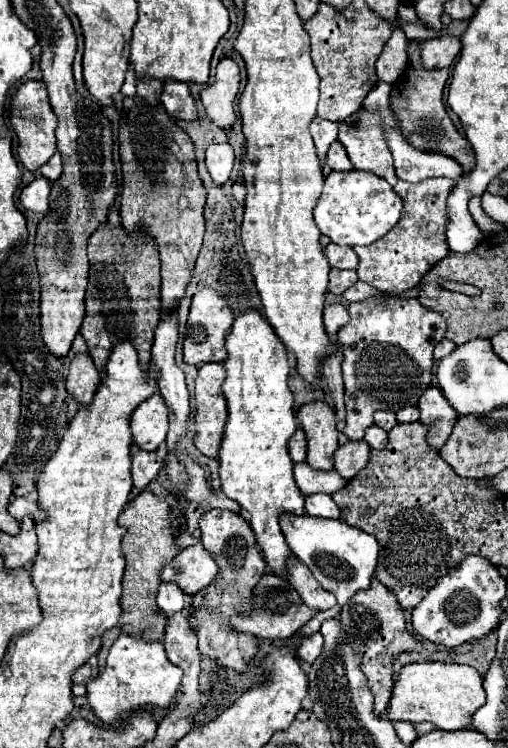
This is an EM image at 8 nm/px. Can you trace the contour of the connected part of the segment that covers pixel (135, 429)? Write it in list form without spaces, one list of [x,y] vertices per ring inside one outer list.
[[[154,393],[144,403],[140,403],[130,417],[132,441],[142,451],[156,451],[166,439],[168,431],[168,409],[162,395]]]

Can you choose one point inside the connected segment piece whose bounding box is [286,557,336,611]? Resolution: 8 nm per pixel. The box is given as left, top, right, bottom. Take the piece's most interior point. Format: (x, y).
(302, 580)

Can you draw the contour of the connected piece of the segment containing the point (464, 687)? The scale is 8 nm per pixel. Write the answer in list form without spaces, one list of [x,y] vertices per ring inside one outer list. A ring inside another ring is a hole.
[[[422,661],[404,665],[398,677],[398,687],[392,691],[386,717],[392,721],[422,723],[430,721],[446,731],[456,731],[468,727],[472,713],[482,707],[484,689],[482,675],[470,665],[448,665],[442,661]]]

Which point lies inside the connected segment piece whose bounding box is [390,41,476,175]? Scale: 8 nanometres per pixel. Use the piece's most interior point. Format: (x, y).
(416, 97)

